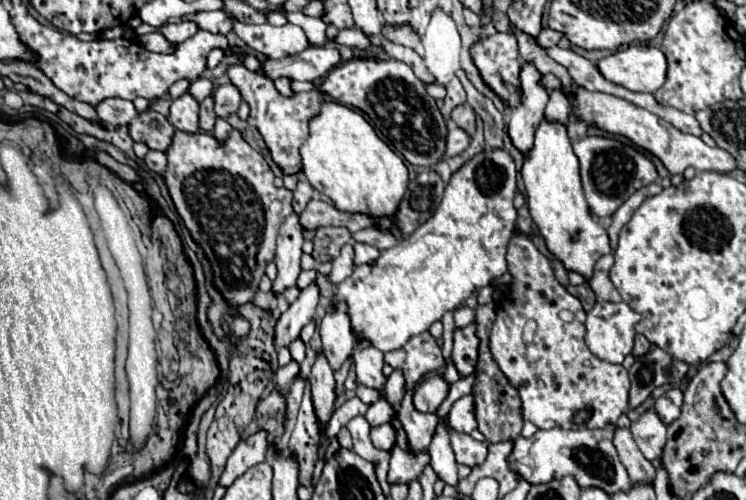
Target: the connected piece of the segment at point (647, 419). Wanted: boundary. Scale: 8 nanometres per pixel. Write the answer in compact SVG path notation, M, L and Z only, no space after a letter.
M647 411L645 415L639 417L639 421L631 425L633 439L639 445L645 459L649 461L661 459L663 447L665 447L665 431L667 427L663 425L663 421L655 411Z

